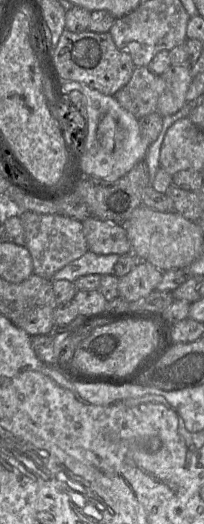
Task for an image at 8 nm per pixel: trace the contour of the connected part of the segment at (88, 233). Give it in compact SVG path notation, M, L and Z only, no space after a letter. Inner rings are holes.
M93 216L85 219L82 224L89 251L100 255L133 254L123 224L104 221Z

